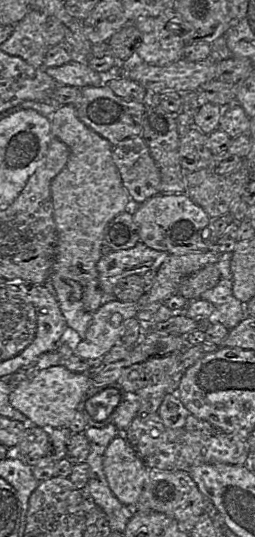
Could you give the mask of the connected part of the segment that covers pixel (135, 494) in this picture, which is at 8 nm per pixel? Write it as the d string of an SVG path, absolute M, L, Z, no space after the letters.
M123 434L116 436L108 445L103 469L113 494L121 503L133 507L141 495L150 469Z

